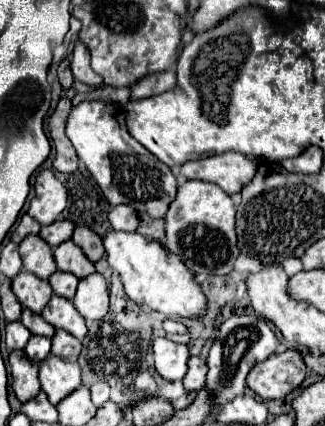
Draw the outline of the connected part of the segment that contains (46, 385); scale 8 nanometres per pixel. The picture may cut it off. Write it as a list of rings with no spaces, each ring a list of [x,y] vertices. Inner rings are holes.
[[[49,354],[39,364],[41,390],[49,396],[53,404],[59,404],[65,396],[75,392],[81,384],[81,368],[77,362],[69,362]]]

